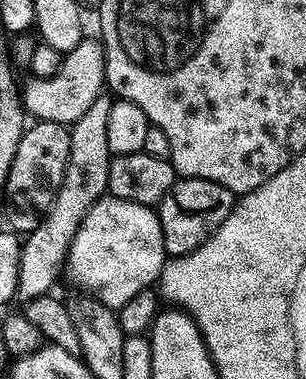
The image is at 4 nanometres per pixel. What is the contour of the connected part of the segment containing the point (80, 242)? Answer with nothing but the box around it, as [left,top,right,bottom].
[66,196,168,312]

